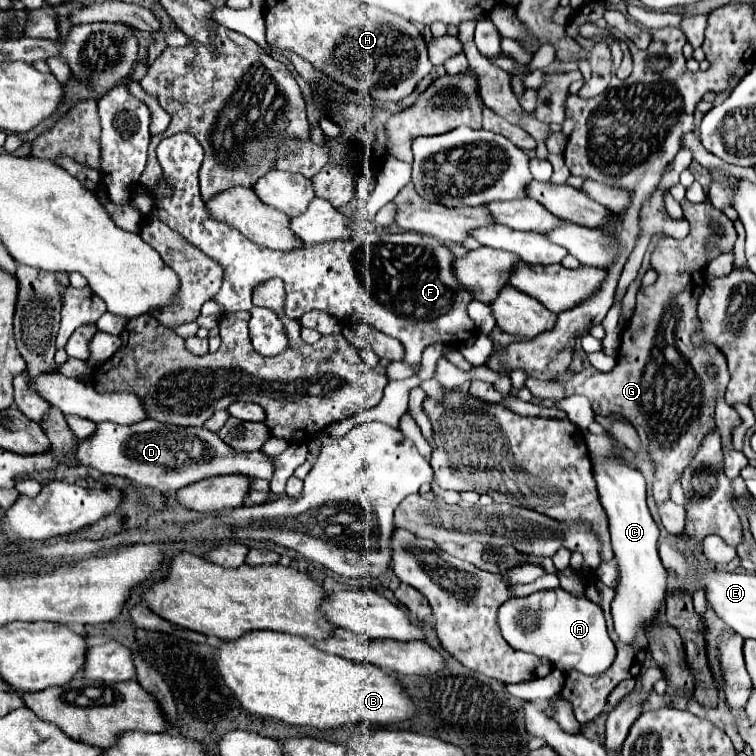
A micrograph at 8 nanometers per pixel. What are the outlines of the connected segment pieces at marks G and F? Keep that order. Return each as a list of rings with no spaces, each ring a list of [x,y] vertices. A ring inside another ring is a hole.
[[[687,199],[681,201],[685,219],[691,225],[691,231],[685,239],[669,239],[663,237],[657,243],[657,249],[651,253],[651,265],[659,273],[657,281],[651,287],[641,287],[637,293],[637,307],[625,329],[621,331],[621,349],[617,357],[617,365],[609,373],[601,373],[595,367],[587,367],[581,373],[573,375],[567,381],[539,381],[529,377],[525,385],[537,399],[553,399],[561,401],[571,395],[585,395],[591,401],[591,407],[597,415],[607,415],[607,413],[621,413],[627,421],[633,425],[641,425],[647,431],[649,437],[649,451],[651,451],[651,461],[655,463],[655,481],[653,481],[653,497],[655,503],[665,503],[669,499],[669,487],[673,481],[679,481],[687,465],[695,459],[699,453],[703,439],[717,429],[715,425],[715,397],[725,391],[729,383],[729,371],[727,371],[727,361],[723,353],[711,345],[703,343],[699,347],[693,345],[691,337],[701,331],[701,323],[697,319],[697,299],[703,291],[703,263],[705,263],[705,240],[715,243],[721,254],[733,249],[733,243],[737,239],[734,223],[731,223],[721,211],[715,211],[711,203],[689,203]],[[713,223],[720,223],[723,235],[715,237],[715,231],[711,229]],[[705,363],[713,363],[717,367],[717,379],[709,379],[705,373]]]
[[[177,133],[167,139],[163,139],[157,147],[157,159],[163,167],[163,179],[167,185],[171,185],[173,193],[169,197],[153,197],[153,208],[145,219],[159,219],[165,225],[169,225],[173,231],[177,231],[187,243],[201,249],[207,257],[217,261],[223,267],[223,285],[219,293],[213,297],[215,303],[223,307],[225,313],[229,311],[249,311],[251,313],[251,341],[257,353],[273,357],[287,351],[287,333],[279,321],[279,317],[265,307],[257,307],[251,301],[253,289],[267,279],[279,277],[285,283],[287,291],[287,305],[285,314],[291,319],[300,319],[303,313],[319,309],[341,323],[369,323],[377,331],[395,337],[405,347],[403,361],[415,369],[421,367],[421,353],[427,345],[441,341],[447,345],[461,345],[469,339],[469,335],[475,331],[475,323],[467,315],[467,303],[469,295],[451,279],[451,259],[453,253],[441,245],[437,239],[415,235],[415,233],[365,233],[361,237],[349,239],[349,241],[327,241],[317,245],[301,245],[291,251],[275,251],[267,247],[259,247],[247,237],[243,237],[233,227],[227,227],[225,223],[213,221],[203,205],[203,199],[199,195],[199,169],[203,165],[203,147],[199,141],[189,133]]]

